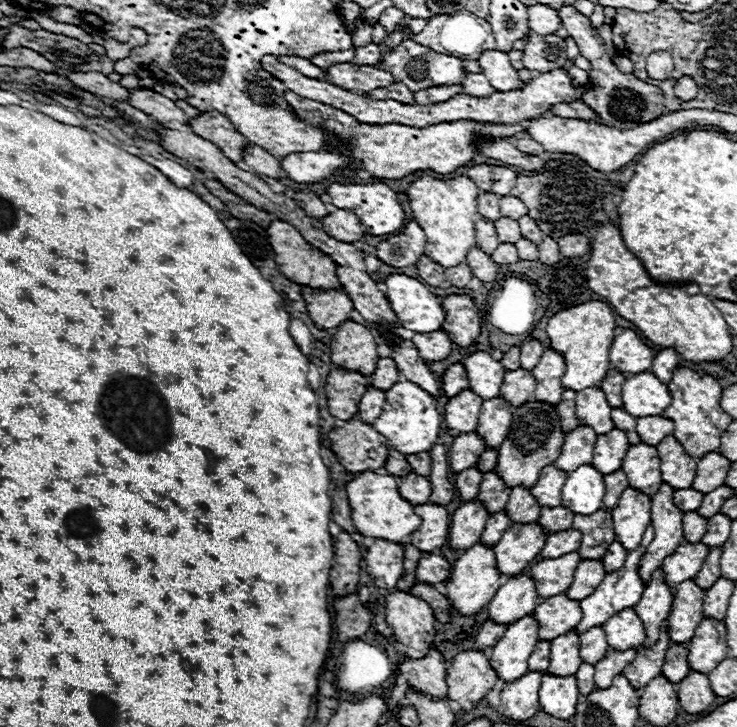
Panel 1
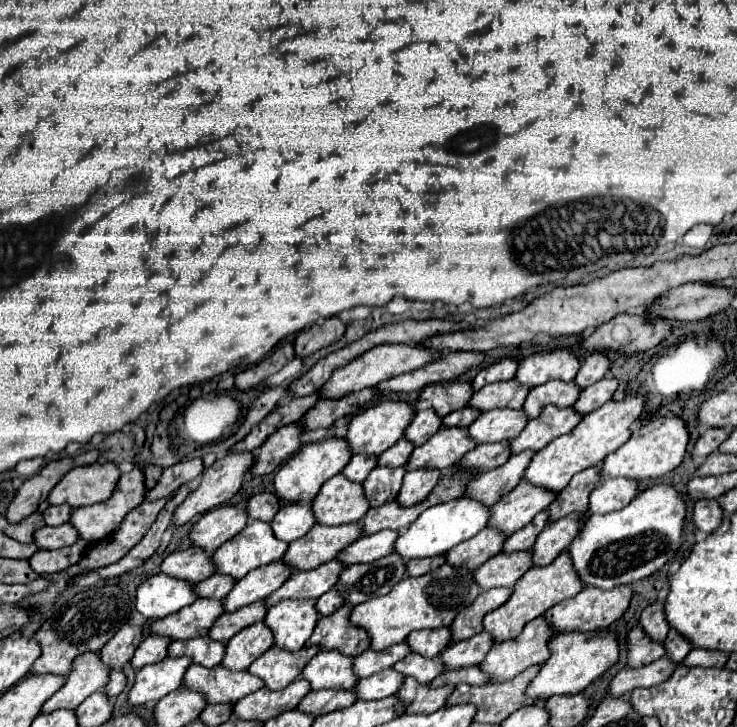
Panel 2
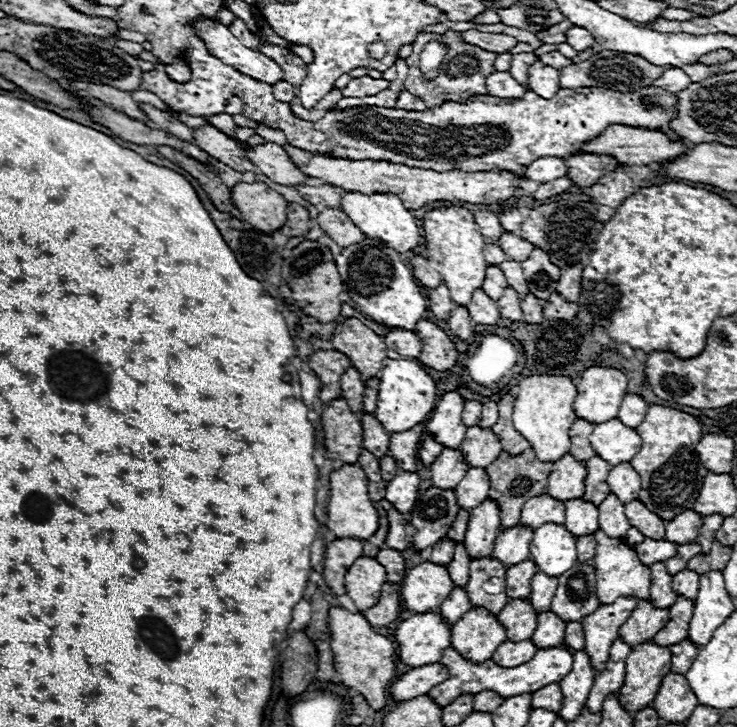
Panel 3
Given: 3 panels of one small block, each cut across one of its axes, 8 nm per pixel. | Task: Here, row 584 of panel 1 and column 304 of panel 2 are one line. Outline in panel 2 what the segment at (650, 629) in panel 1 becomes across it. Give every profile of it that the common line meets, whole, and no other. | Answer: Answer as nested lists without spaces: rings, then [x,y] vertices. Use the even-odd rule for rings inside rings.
[[[272,646],[248,668],[250,674],[262,678],[268,690],[282,690],[290,682],[294,682],[304,666],[320,652],[320,646],[306,646],[296,652],[288,652],[284,648]]]

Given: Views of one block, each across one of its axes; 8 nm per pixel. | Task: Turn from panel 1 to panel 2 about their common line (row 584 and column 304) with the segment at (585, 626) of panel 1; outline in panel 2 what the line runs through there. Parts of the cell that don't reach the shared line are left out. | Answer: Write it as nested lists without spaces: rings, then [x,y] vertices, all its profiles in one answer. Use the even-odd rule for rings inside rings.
[[[280,600],[270,606],[264,622],[274,632],[276,646],[284,650],[300,650],[306,646],[318,622],[316,600]]]

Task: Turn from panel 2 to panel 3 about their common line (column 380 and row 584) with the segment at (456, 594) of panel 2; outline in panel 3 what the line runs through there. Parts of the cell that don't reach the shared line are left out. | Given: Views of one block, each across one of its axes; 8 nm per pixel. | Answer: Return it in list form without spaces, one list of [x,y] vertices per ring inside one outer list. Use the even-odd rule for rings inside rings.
[[[596,532],[596,554],[592,566],[596,570],[596,596],[600,604],[612,604],[620,596],[636,596],[638,600],[648,600],[650,588],[650,568],[642,566],[634,548],[630,548],[620,538],[608,538],[604,532]]]

